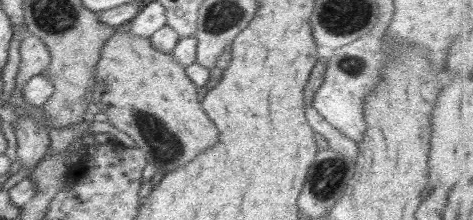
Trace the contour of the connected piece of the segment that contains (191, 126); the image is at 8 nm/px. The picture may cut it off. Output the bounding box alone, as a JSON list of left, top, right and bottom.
[92,26,217,173]

